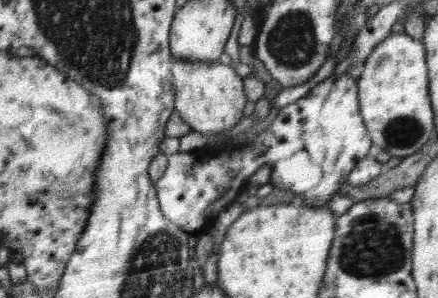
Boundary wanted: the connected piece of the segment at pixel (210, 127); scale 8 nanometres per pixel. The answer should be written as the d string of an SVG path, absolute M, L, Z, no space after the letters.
M172 59L171 74L175 90L174 108L193 131L221 133L243 119L247 96L243 79L235 72L233 64L223 64L220 60L189 63L185 59Z

